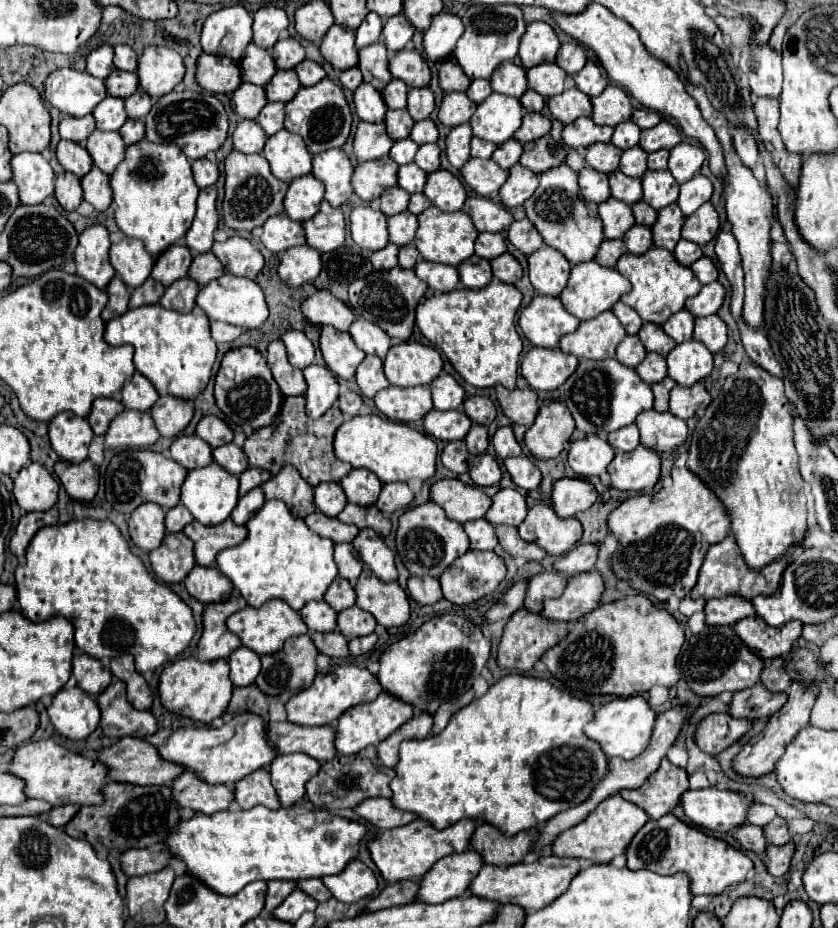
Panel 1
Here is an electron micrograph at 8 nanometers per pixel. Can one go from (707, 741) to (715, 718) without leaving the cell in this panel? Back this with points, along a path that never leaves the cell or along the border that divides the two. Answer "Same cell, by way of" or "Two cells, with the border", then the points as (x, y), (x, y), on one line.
Same cell, by way of (709, 729)

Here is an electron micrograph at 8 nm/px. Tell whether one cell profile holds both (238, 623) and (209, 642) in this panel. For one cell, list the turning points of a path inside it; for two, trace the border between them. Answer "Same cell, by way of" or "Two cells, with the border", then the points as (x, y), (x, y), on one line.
Two cells, with the border (243, 646), (240, 638), (226, 627), (226, 619), (248, 606)

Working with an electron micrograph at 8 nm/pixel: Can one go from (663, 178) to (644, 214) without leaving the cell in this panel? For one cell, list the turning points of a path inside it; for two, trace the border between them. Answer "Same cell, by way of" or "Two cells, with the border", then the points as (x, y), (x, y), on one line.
Two cells, with the border (643, 200), (646, 203), (648, 203), (650, 207), (653, 207), (657, 212)

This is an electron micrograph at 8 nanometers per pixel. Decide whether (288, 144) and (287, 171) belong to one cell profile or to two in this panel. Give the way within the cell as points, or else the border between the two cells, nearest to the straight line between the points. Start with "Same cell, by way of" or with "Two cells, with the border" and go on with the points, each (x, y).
Same cell, by way of (287, 159)

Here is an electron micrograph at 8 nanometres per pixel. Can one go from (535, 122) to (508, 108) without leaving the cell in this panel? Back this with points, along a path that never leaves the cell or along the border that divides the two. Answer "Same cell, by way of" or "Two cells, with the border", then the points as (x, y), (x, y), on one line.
Two cells, with the border (513, 138), (514, 133), (520, 128), (520, 125), (522, 124), (522, 119), (524, 118), (525, 112)

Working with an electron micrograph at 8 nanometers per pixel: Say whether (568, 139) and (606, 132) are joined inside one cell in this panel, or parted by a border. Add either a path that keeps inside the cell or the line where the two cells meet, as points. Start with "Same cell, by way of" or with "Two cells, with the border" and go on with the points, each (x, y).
Same cell, by way of (602, 137)

